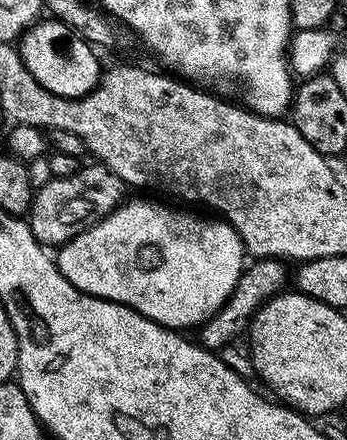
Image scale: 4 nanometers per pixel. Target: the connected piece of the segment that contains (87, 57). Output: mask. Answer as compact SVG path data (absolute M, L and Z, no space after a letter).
M53 18L37 20L24 29L18 47L26 70L30 70L30 74L34 74L37 82L46 86L46 90L50 90L56 96L77 100L79 96L95 90L100 82L102 67L100 68L100 60L96 57L97 49L60 20Z

